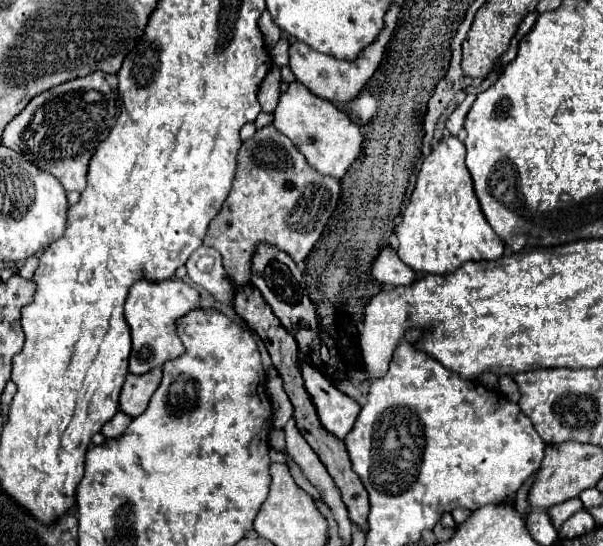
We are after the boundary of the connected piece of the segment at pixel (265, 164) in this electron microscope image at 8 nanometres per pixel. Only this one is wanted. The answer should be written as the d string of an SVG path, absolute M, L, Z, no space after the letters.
M270 123L258 129L252 139L242 141L238 149L236 175L230 187L230 195L226 197L218 215L210 221L208 233L204 237L204 245L216 249L222 255L222 265L232 283L246 285L250 283L250 259L260 241L268 241L284 249L296 263L302 261L312 251L316 241L320 239L332 211L336 209L338 195L340 195L340 181L314 171L306 163L304 155L292 145L292 141Z

